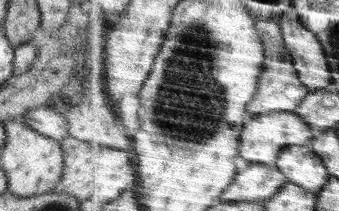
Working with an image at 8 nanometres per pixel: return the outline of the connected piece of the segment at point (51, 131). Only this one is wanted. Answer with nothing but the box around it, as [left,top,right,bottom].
[19,106,68,141]

